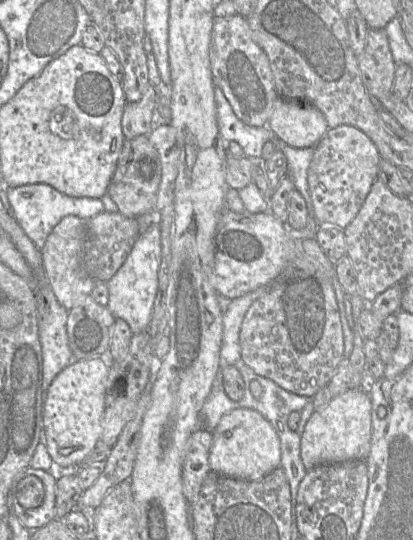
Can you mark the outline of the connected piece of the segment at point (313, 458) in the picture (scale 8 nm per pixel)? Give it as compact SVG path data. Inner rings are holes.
M354 387L333 397L322 410L315 410L301 434L300 452L306 470L320 464L366 460L371 446L371 410L370 395Z

